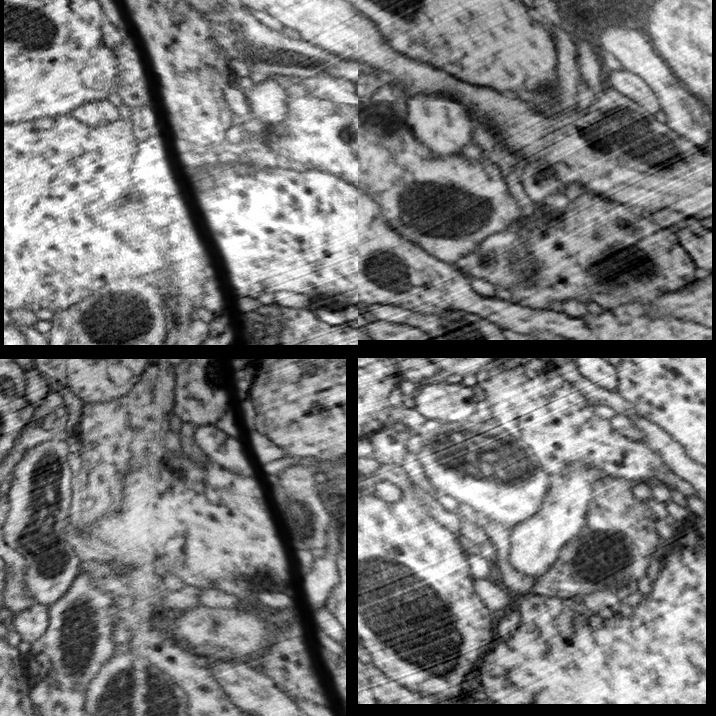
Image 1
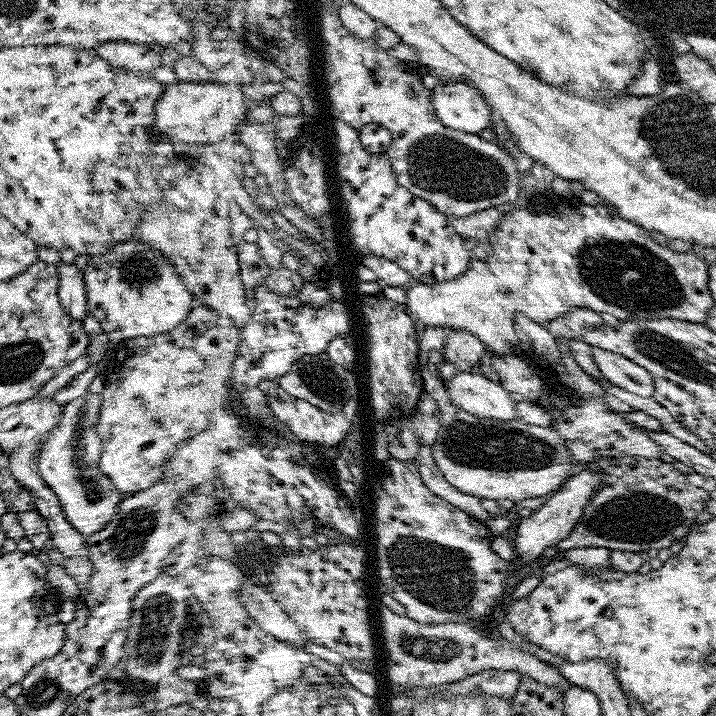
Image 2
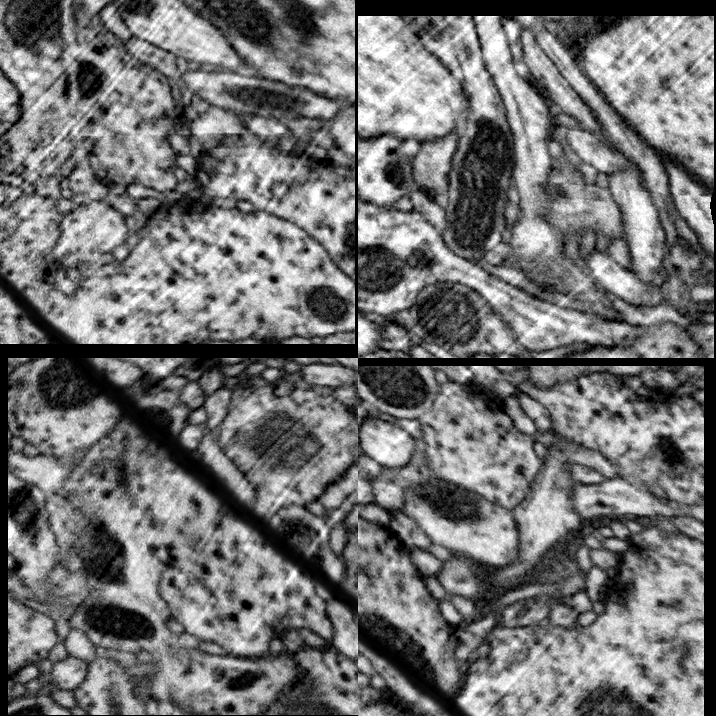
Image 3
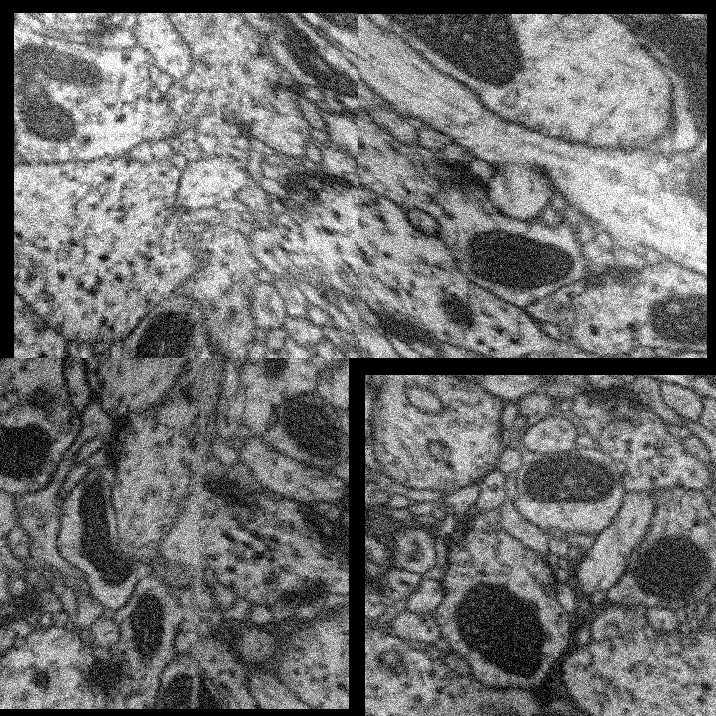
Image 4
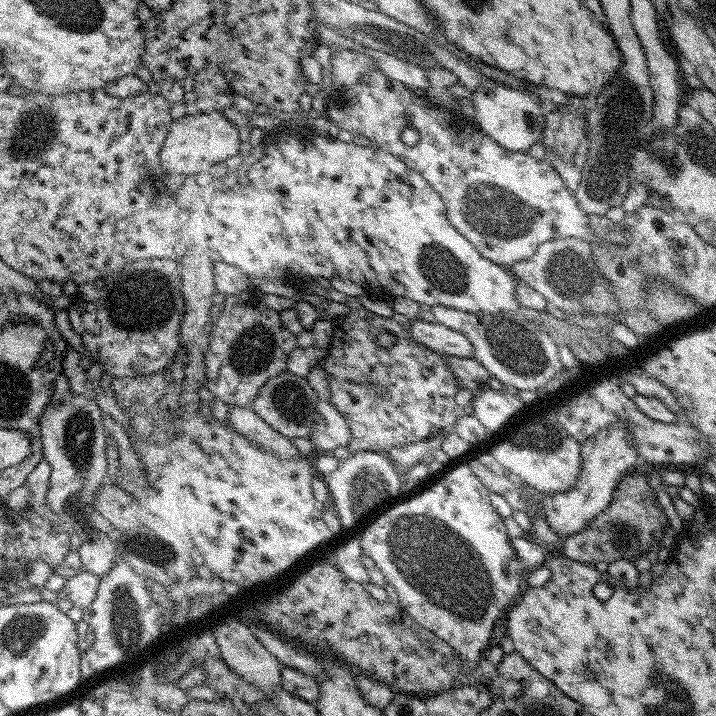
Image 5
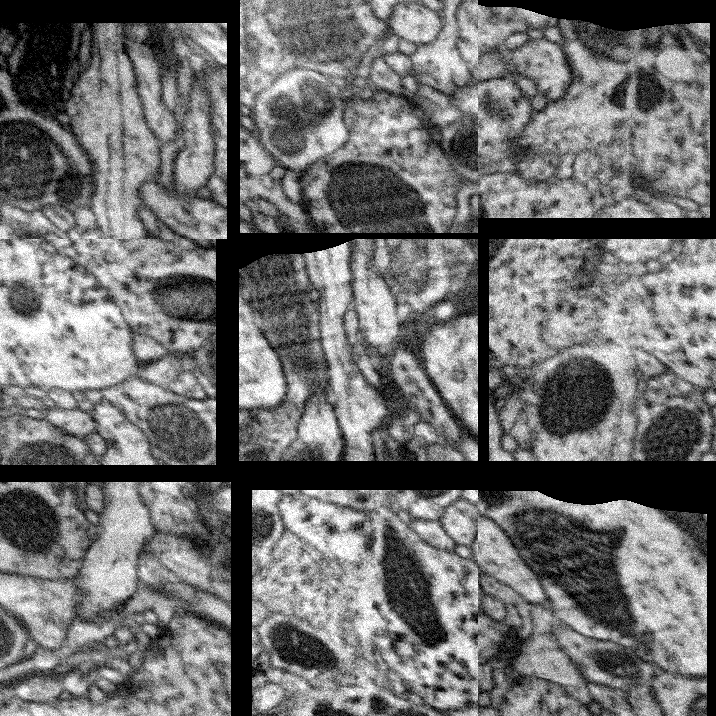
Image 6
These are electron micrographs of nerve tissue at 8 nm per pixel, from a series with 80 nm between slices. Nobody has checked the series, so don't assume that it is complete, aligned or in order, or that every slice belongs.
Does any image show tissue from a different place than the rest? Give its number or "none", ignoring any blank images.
none

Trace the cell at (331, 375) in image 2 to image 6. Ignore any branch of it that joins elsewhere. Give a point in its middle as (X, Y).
(463, 520)

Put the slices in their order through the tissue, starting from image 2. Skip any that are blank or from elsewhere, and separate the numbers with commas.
2, 4, 1, 5, 3, 6

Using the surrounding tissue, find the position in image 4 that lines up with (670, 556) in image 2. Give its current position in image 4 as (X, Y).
(708, 622)

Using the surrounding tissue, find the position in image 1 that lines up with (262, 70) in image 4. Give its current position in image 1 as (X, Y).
(189, 49)

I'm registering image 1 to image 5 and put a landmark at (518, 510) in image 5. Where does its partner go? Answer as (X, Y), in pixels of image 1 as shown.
(484, 547)

